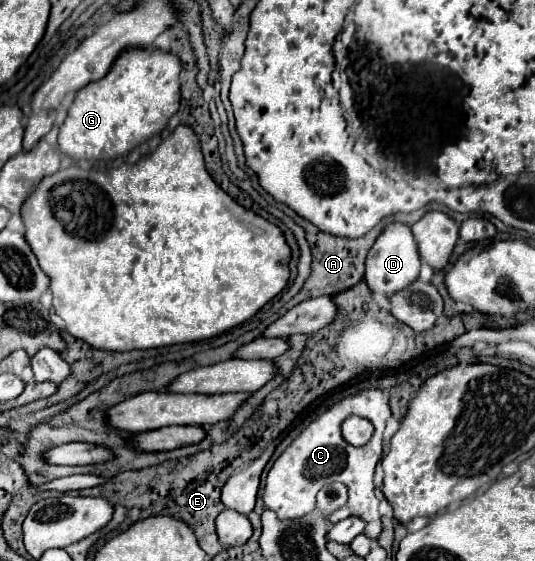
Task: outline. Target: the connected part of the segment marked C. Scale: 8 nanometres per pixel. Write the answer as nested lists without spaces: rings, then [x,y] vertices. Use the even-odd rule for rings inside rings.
[[[367,388],[367,390],[359,390],[359,392],[339,400],[337,404],[327,408],[323,414],[319,414],[285,448],[285,452],[273,462],[273,466],[267,474],[267,484],[265,484],[265,494],[263,494],[265,506],[269,510],[275,510],[279,518],[301,518],[313,510],[315,496],[321,490],[321,486],[331,482],[331,480],[337,480],[349,488],[349,500],[343,508],[333,512],[329,516],[329,520],[335,524],[335,522],[341,522],[349,516],[361,516],[367,522],[365,534],[373,536],[373,540],[377,542],[377,536],[381,532],[381,520],[379,520],[379,512],[377,512],[379,500],[375,496],[373,472],[375,472],[375,464],[383,452],[381,450],[381,436],[385,430],[385,422],[391,414],[387,402],[389,402],[389,394],[385,390]],[[351,414],[363,416],[375,426],[373,438],[363,448],[349,446],[341,436],[341,422]]]

